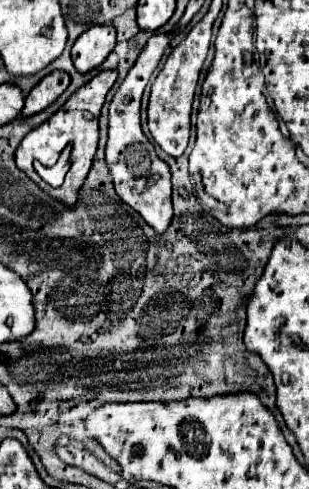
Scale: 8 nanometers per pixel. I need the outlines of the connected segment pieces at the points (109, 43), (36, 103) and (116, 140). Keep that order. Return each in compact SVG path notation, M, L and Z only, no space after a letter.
M92 26L78 36L72 46L72 60L78 72L88 72L102 64L116 46L116 30L108 26Z
M54 70L48 76L44 76L26 96L26 104L22 108L24 116L32 116L46 106L50 106L70 84L70 76L64 70Z
M154 34L148 38L146 46L138 54L136 64L120 84L118 92L114 94L108 110L108 142L106 142L106 164L112 174L116 192L120 198L132 206L156 232L164 232L172 220L172 184L170 184L170 168L164 160L156 156L152 142L144 136L140 126L140 98L144 86L152 72L156 70L166 46L170 44L170 36Z

